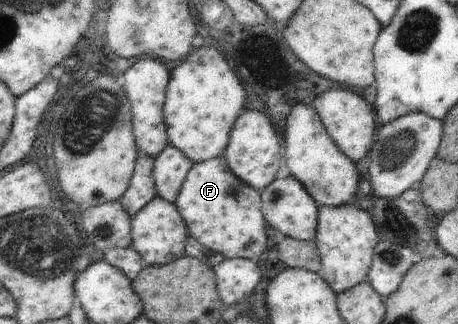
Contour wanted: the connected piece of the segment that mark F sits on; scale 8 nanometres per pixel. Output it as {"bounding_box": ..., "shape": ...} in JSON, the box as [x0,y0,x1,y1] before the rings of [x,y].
{"bounding_box":[174,155,268,263],"shape":[[[223,155],[194,163],[174,203],[189,234],[213,253],[223,254],[226,259],[236,257],[257,263],[262,252],[267,250],[268,224],[261,211],[261,191],[241,181]]]}

